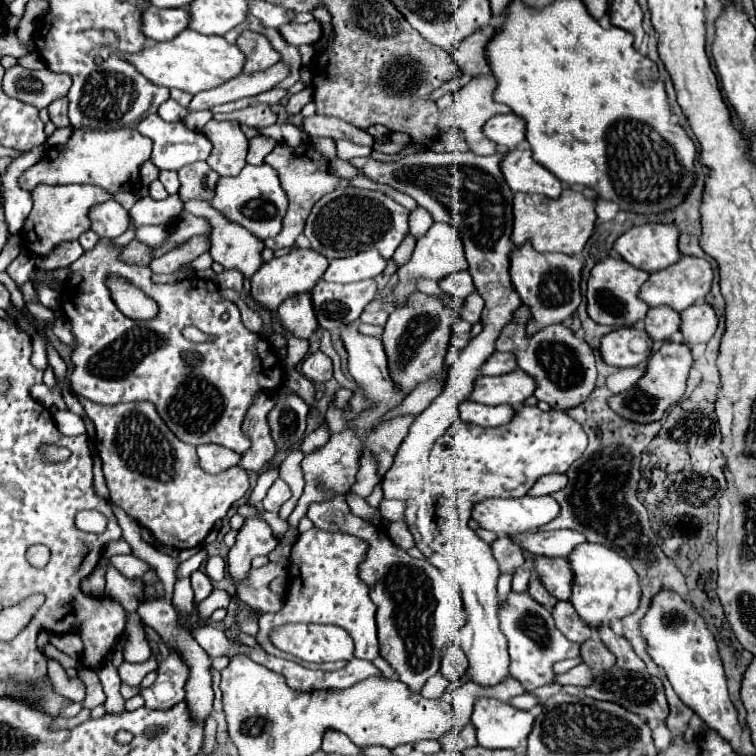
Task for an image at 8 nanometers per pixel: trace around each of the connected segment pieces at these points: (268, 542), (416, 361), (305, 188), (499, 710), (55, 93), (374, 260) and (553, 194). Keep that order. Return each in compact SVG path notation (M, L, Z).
M248 518L238 532L236 544L230 548L226 556L226 564L228 564L228 572L234 588L246 582L252 558L266 556L276 546L278 546L278 538L274 538L270 526L264 520Z
M422 292L412 294L404 308L392 310L382 334L382 342L388 358L388 370L398 390L410 394L418 384L430 378L446 380L448 372L442 358L450 346L450 326L456 318L460 318L460 308L450 310L442 300L426 296Z
M304 142L302 146L282 146L278 144L266 158L264 158L266 164L270 164L278 176L280 176L280 182L282 182L282 188L286 190L288 194L288 200L290 200L290 206L288 206L288 214L284 218L284 228L278 236L270 238L264 242L266 248L270 250L278 250L278 248L290 248L294 246L294 240L302 234L304 230L304 220L308 218L314 202L318 202L326 192L332 192L342 178L338 178L336 174L332 174L330 170L330 160L320 154L310 142Z
M482 698L474 704L472 724L480 746L518 750L528 738L534 718L530 712L516 710L506 702Z
M8 68L2 78L2 90L6 95L30 102L38 110L46 108L58 98L68 94L72 86L72 78L68 74L56 74L48 68L42 70L26 70L26 68Z
M366 250L366 252L350 256L350 258L332 260L322 278L328 282L346 284L346 282L374 278L374 276L382 274L384 268L386 268L386 260L378 254L378 250Z
M508 150L500 162L500 170L512 192L544 194L548 198L558 198L562 192L562 182L534 162L530 150Z

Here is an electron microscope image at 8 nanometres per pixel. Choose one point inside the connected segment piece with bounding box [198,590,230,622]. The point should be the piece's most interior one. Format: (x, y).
(219, 599)

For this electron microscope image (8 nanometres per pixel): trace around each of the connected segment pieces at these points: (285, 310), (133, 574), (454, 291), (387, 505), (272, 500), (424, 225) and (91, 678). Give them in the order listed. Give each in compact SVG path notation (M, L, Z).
M298 294L298 298L286 298L286 302L278 306L278 318L282 326L296 338L308 340L310 334L318 328L318 322L314 318L314 306L310 306L310 294Z
M126 554L126 556L112 556L110 558L110 564L116 566L124 576L128 578L142 578L142 574L150 568L144 560L138 560L136 556L132 554Z
M468 270L450 274L450 276L446 276L444 280L440 280L438 284L440 284L440 288L442 288L444 292L448 292L448 294L452 294L452 296L456 296L456 298L462 298L462 300L466 300L466 298L476 290L476 288L474 288L474 282L472 282L472 278L470 278L470 274L468 274Z
M382 498L380 506L378 506L378 512L380 512L380 516L384 520L396 522L396 520L402 520L404 508L406 508L406 504L402 500L386 500L386 498Z
M276 480L276 482L270 486L270 490L268 490L268 494L266 494L266 498L264 498L262 504L264 504L266 510L278 512L280 506L282 506L290 496L292 496L292 492L290 492L288 484L286 484L284 480Z
M416 208L414 212L410 212L410 234L418 240L422 238L422 234L426 234L426 230L434 224L434 220L430 218L430 214L426 214L424 208Z
M85 669L80 671L78 676L86 686L86 697L83 707L92 710L106 700L102 684L94 670Z

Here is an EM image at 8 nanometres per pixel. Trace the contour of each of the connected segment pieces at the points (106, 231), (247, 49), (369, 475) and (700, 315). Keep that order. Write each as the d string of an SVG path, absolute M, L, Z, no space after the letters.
M116 200L94 206L94 210L90 212L90 220L92 220L92 230L100 238L116 238L124 234L130 224L128 212Z
M246 30L238 36L236 44L246 54L246 68L244 68L246 74L266 70L280 60L280 54L272 48L272 44L268 42L268 38L264 34Z
M364 450L362 454L362 460L360 460L360 470L358 470L358 476L356 476L356 484L352 486L352 492L356 496L368 496L374 486L380 482L380 476L376 474L376 462L372 458L372 454L368 450Z
M708 302L694 304L682 312L680 332L684 334L684 342L698 344L708 342L718 326L718 316Z

